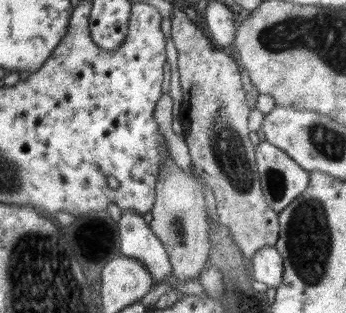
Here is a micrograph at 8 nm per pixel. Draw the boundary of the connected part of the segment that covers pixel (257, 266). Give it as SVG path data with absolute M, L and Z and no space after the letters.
M263 246L253 254L253 278L268 287L277 288L283 280L283 257L273 246Z

